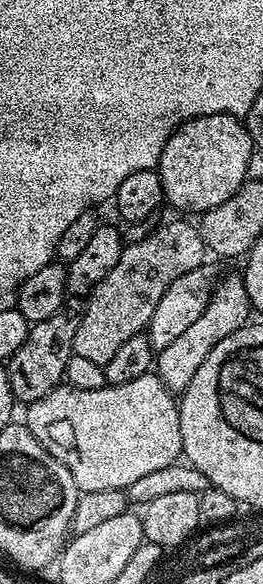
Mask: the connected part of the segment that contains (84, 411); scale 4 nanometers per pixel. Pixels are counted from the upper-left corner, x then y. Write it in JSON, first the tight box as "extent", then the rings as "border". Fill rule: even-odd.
{"extent":[26,372,183,493],"border":[[[154,372],[141,375],[129,383],[107,384],[97,391],[81,391],[63,383],[49,391],[49,395],[30,402],[26,409],[27,430],[39,440],[45,451],[49,451],[49,455],[53,455],[53,459],[69,467],[69,475],[73,475],[77,487],[85,493],[114,489],[125,491],[136,479],[142,479],[160,467],[176,464],[183,451],[179,402],[176,394],[170,393]]]}

